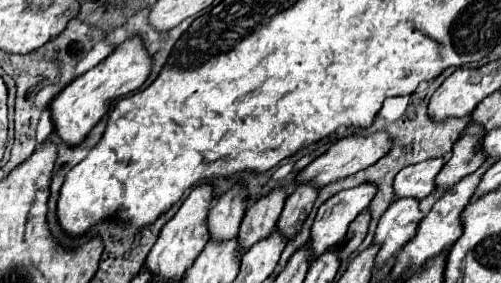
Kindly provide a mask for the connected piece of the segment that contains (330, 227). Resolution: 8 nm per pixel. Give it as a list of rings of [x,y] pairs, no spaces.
[[[362,184],[334,194],[318,208],[316,220],[312,224],[310,240],[308,240],[310,260],[320,258],[324,252],[338,246],[344,240],[348,224],[364,208],[368,208],[374,194],[376,194],[374,184]]]

